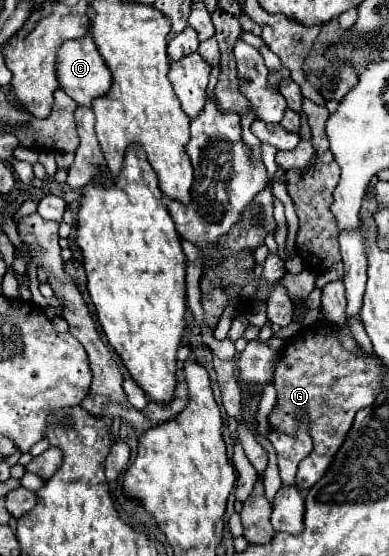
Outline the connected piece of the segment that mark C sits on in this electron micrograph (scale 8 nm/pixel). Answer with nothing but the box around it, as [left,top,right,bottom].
[58,35,112,107]

